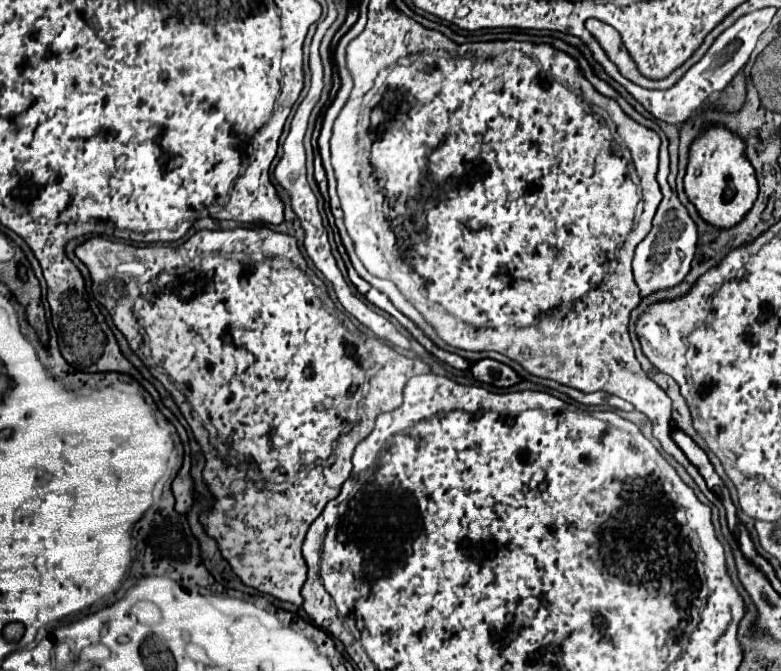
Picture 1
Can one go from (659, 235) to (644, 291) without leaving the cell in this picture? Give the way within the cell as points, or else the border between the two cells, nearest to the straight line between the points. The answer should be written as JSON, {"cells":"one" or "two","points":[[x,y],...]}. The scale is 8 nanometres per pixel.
{"cells":"one","points":[[653,284]]}

